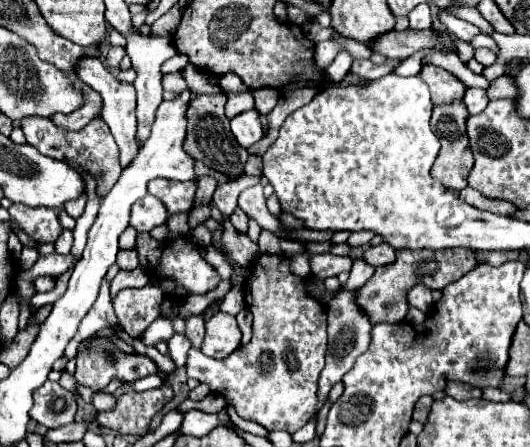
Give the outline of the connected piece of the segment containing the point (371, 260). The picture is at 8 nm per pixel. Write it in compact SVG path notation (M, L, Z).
M384 242L378 244L378 246L370 246L366 248L364 252L364 260L370 264L370 266L382 266L382 264L390 264L396 260L396 250L388 248Z

